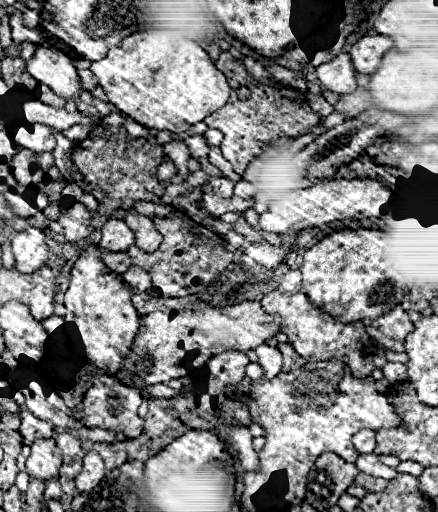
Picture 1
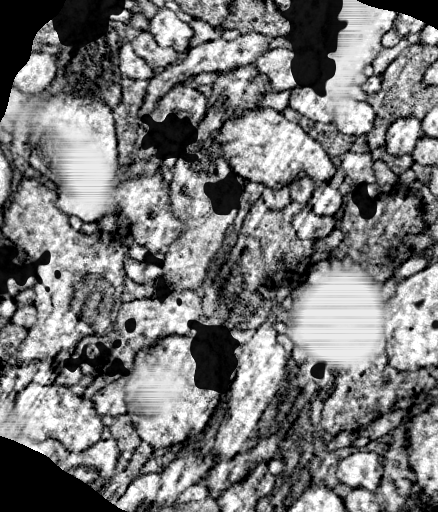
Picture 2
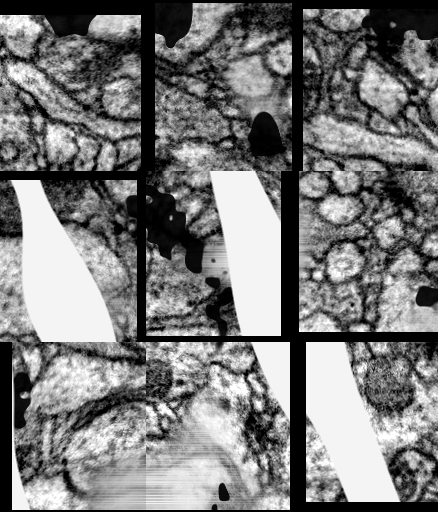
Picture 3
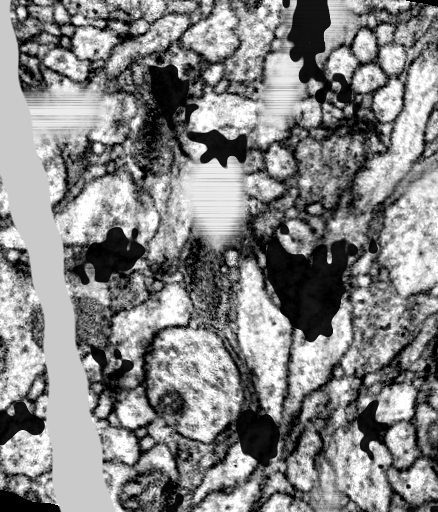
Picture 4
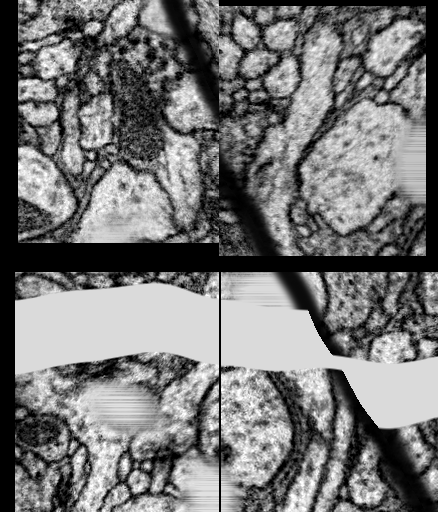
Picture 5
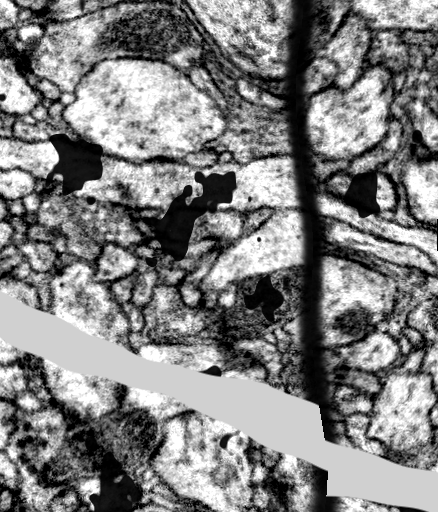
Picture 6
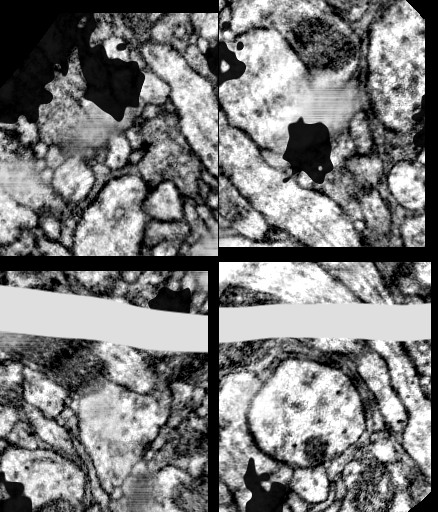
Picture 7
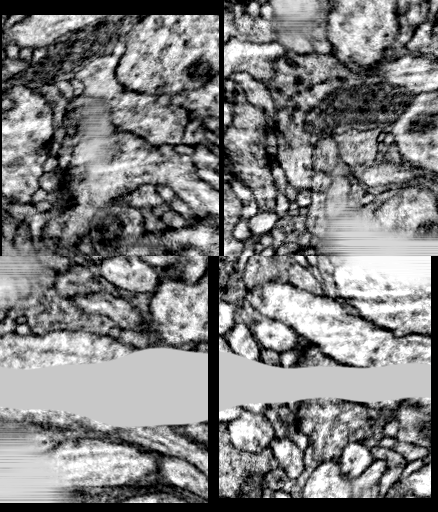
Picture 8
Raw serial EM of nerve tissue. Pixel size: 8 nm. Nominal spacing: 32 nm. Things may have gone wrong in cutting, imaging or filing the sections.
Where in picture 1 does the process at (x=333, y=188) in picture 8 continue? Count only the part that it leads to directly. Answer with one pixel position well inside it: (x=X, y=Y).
(x=94, y=470)

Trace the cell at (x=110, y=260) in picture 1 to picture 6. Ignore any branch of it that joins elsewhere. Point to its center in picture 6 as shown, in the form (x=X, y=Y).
(x=122, y=291)

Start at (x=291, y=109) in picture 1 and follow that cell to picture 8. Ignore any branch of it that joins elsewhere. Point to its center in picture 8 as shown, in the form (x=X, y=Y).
(x=47, y=310)

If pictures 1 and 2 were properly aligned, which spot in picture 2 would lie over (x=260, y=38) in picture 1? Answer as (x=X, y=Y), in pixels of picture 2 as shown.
(x=427, y=421)

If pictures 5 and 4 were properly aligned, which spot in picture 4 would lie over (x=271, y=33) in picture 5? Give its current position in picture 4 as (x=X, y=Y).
(x=387, y=50)

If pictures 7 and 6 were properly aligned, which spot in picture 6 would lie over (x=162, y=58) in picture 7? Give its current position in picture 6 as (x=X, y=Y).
(x=0, y=154)

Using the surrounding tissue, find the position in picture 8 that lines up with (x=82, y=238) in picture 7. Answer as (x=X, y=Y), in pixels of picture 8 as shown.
(x=337, y=41)

